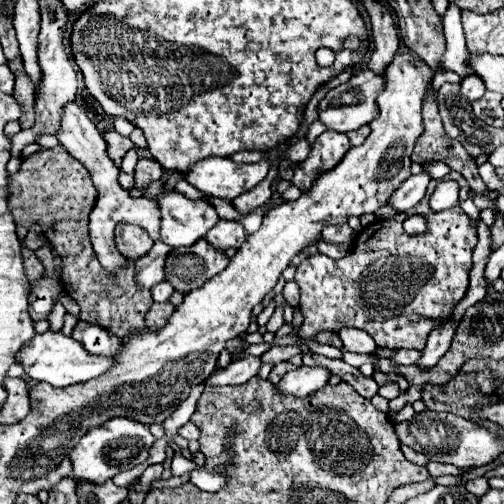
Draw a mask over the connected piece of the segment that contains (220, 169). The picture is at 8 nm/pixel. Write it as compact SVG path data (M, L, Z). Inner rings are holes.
M212 156L192 164L184 172L184 180L202 194L234 200L262 182L266 174L268 170L262 168L262 160L256 164L236 164L232 158Z

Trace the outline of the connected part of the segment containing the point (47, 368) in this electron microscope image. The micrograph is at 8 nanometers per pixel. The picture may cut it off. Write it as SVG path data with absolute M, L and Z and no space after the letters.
M44 332L44 334L36 334L28 344L24 344L24 348L20 348L20 352L16 354L16 364L24 366L26 376L32 380L48 382L52 386L64 388L64 386L86 382L86 380L100 376L114 364L114 358L88 354L80 342L76 342L70 336L64 336L62 332L58 332L58 334Z

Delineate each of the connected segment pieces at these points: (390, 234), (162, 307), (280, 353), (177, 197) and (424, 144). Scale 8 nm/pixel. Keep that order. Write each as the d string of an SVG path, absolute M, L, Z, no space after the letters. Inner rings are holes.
M436 180L430 182L424 200L420 200L410 210L412 216L420 214L426 218L426 230L422 234L410 236L402 232L402 228L396 230L390 228L392 224L402 226L402 222L408 218L408 212L404 212L404 214L396 214L394 218L376 220L370 226L366 226L356 236L352 252L340 260L332 260L322 254L308 256L306 260L302 260L294 278L296 284L300 286L300 310L304 314L304 324L300 328L302 338L312 340L314 334L322 330L338 332L342 326L354 326L368 332L374 338L376 346L390 348L390 350L394 348L422 350L426 346L428 334L452 316L454 306L464 298L468 290L468 274L472 270L472 250L478 242L476 236L478 222L468 218L468 214L460 206L434 212L428 206L428 198L434 184Z
M154 302L146 314L146 326L150 328L162 328L162 324L168 320L168 316L174 312L174 306L170 302Z
M274 346L274 348L270 348L270 350L262 356L262 362L264 362L264 364L278 364L278 362L290 360L292 356L298 356L298 354L302 354L302 352L304 352L302 346L286 346L286 348Z
M150 182L146 184L144 188L144 196L154 200L158 206L160 206L160 238L174 246L174 248L180 248L180 246L192 246L196 244L200 238L204 238L208 234L210 228L216 226L218 222L218 214L216 210L206 202L206 200L188 200L184 194L176 192L176 190L166 190L164 188L164 182Z
M430 90L426 92L426 98L424 98L422 118L424 118L424 134L416 142L412 162L424 164L424 162L440 162L442 160L452 170L460 172L466 178L468 186L476 194L484 194L488 188L478 174L476 160L464 150L464 146L460 142L444 136L442 120L438 114L438 104L436 104L436 98L432 98Z

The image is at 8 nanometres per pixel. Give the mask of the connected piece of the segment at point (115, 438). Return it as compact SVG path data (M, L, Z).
M130 418L106 420L102 426L90 428L74 446L74 450L68 454L72 464L72 476L76 482L104 484L106 480L112 480L116 474L132 470L134 466L142 464L148 458L148 450L152 444L154 436L150 434L148 426Z

